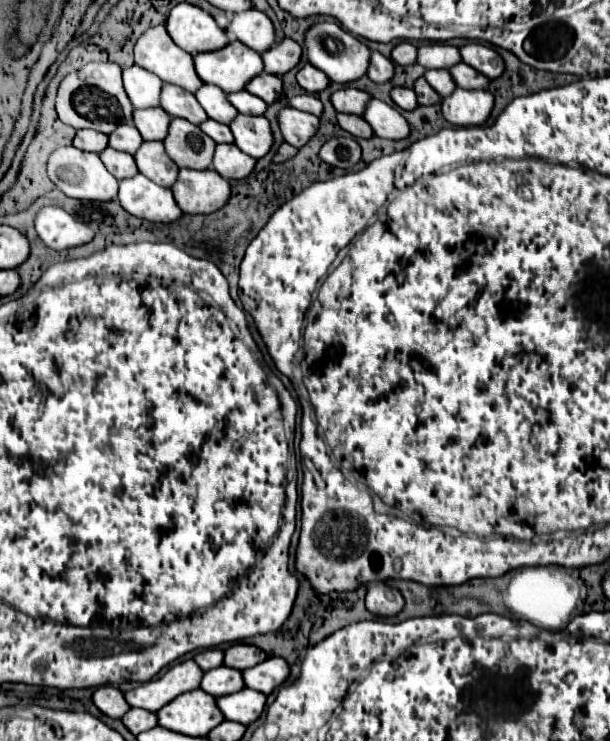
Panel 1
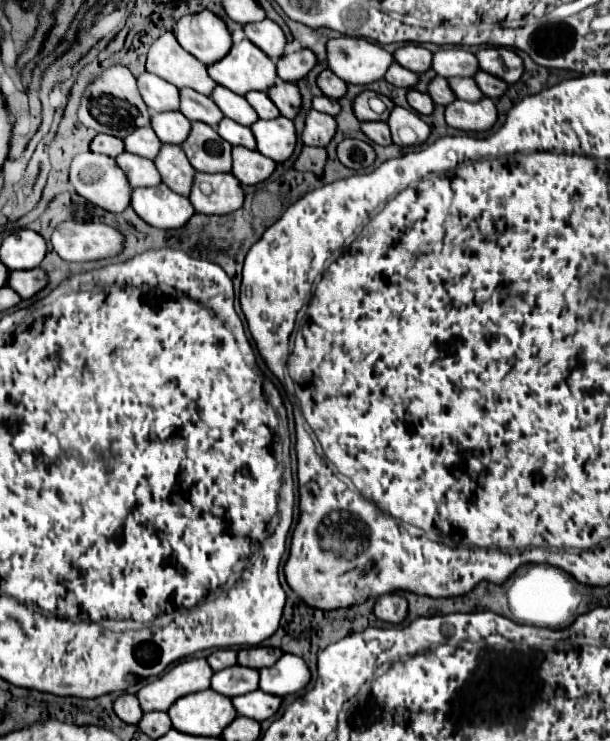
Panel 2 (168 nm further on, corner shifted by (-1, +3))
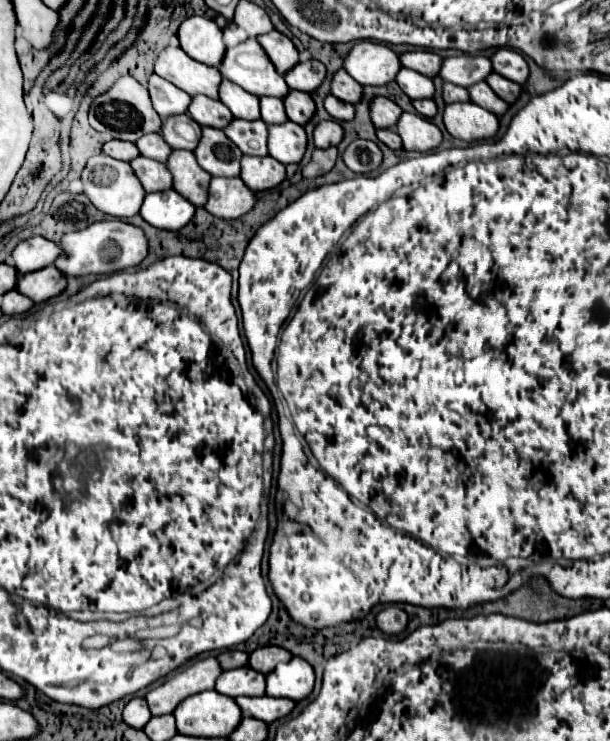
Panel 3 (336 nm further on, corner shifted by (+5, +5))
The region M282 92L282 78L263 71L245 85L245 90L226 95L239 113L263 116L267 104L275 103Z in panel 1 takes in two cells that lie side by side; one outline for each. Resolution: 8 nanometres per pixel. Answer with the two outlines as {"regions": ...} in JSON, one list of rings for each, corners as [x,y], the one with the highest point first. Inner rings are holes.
{"regions":[[[[263,71],[245,85],[245,91],[256,95],[267,104],[275,103],[282,92],[282,78]]],[[[245,90],[227,94],[226,99],[239,113],[243,113],[244,115],[263,116],[267,110],[267,103]]]]}

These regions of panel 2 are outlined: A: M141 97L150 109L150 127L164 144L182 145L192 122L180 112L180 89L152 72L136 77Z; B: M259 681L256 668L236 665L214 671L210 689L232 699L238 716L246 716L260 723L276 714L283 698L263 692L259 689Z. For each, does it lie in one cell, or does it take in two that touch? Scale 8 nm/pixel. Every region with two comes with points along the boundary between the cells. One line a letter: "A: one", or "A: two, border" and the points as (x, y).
A: two, border (179, 111), (169, 110), (152, 113)
B: two, border (258, 689), (241, 695), (235, 695), (231, 698)

